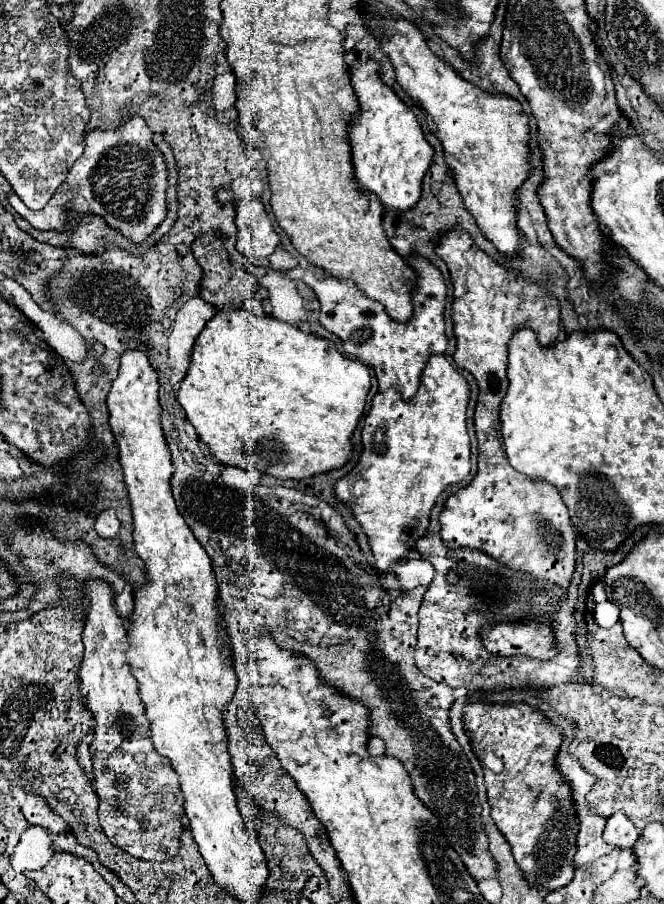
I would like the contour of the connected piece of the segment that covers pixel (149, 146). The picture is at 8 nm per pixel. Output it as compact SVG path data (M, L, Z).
M133 116L115 132L91 130L85 138L85 152L75 160L67 180L59 186L43 210L29 210L15 192L7 194L15 212L39 230L73 230L77 214L99 214L111 228L117 228L127 238L143 242L165 218L165 160L151 142L151 130L143 118Z

